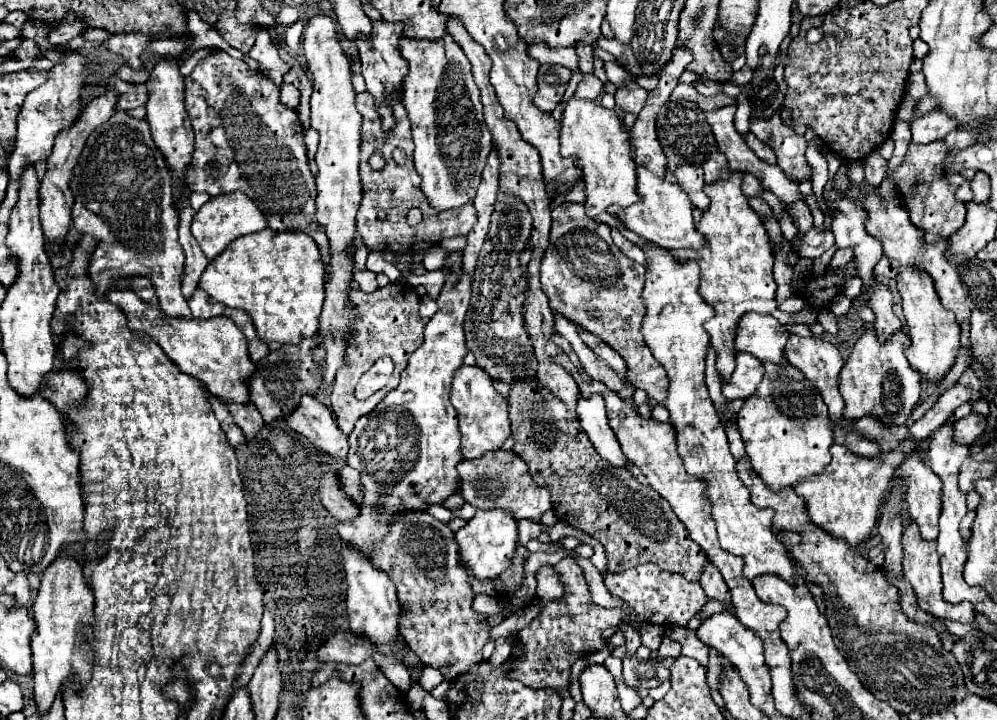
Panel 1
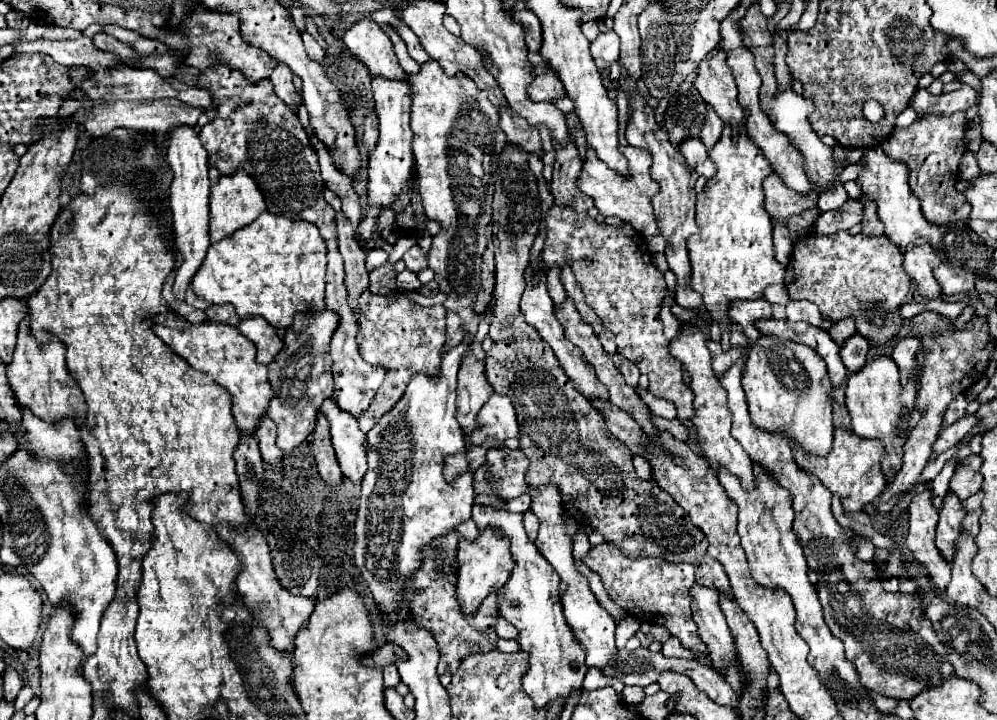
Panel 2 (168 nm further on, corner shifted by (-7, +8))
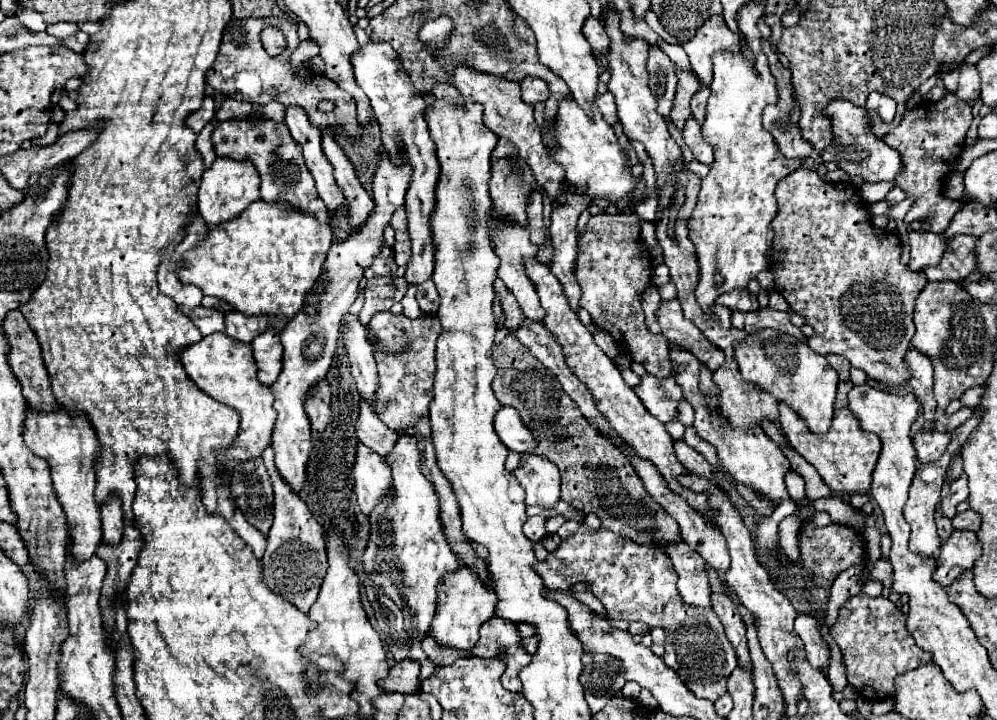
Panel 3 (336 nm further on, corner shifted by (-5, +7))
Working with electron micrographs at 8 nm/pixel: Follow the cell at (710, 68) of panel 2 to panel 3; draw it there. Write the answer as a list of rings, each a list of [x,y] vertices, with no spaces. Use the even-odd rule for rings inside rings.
[[[713,15],[705,21],[701,31],[697,31],[697,35],[683,45],[683,49],[689,55],[691,69],[701,79],[701,85],[707,87],[711,83],[711,75],[713,75],[711,55],[719,49],[729,49],[729,51],[737,53],[739,43],[741,43],[741,37],[737,33],[729,31],[723,17]]]

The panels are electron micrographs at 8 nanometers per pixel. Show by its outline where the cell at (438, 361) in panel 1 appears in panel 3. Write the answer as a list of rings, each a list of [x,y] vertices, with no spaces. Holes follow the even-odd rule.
[[[401,435],[387,463],[393,471],[395,491],[391,505],[379,505],[371,515],[371,535],[363,555],[367,575],[365,591],[375,611],[379,635],[391,657],[395,661],[419,661],[421,679],[427,679],[429,673],[435,671],[435,665],[421,649],[421,641],[427,637],[429,623],[435,615],[437,585],[441,585],[449,573],[455,573],[461,563],[441,531],[441,521],[437,519],[437,495],[433,485],[421,475],[417,441],[409,435]],[[399,643],[407,643],[409,647],[397,647]]]

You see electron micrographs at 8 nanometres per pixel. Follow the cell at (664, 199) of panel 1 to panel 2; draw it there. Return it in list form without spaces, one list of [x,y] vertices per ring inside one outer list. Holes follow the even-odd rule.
[[[621,146],[621,150],[629,162],[631,178],[625,180],[621,174],[615,174],[613,170],[609,170],[603,162],[599,162],[599,158],[595,158],[595,154],[591,154],[591,148],[589,148],[587,160],[579,174],[579,188],[581,188],[581,192],[585,192],[587,196],[591,196],[595,200],[595,206],[599,208],[599,212],[603,216],[621,218],[623,222],[631,224],[633,230],[637,230],[643,238],[661,234],[657,218],[653,214],[653,206],[651,206],[651,198],[659,192],[659,182],[655,182],[649,174],[649,154],[645,150],[633,148],[633,146]]]

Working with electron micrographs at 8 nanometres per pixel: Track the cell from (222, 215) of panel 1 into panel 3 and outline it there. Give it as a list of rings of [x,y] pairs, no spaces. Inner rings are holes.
[[[217,157],[215,163],[203,173],[199,185],[199,215],[205,219],[209,227],[217,227],[249,207],[253,201],[259,199],[259,175],[251,161],[233,161],[227,157]]]

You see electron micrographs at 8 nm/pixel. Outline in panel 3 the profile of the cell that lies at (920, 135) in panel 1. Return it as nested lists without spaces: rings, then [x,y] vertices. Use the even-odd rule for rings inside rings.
[[[961,65],[959,67],[959,89],[957,89],[957,97],[965,99],[965,101],[975,101],[979,99],[979,91],[981,91],[981,77],[975,65]]]

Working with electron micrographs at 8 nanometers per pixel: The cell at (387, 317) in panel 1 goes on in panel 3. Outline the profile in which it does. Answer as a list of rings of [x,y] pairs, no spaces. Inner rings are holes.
[[[385,311],[371,319],[371,329],[379,337],[379,343],[375,345],[375,361],[379,369],[377,415],[389,429],[397,431],[409,423],[417,423],[429,413],[429,403],[433,399],[435,341],[441,333],[441,323],[435,315],[409,319]]]

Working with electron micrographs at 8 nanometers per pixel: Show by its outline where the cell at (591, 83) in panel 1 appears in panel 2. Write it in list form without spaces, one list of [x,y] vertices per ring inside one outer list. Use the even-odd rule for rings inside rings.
[[[615,32],[599,34],[599,38],[591,44],[591,56],[599,72],[607,70],[609,64],[619,58],[619,36]]]

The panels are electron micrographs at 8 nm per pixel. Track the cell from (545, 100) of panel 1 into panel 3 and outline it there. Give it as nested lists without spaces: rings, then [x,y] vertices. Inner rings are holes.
[[[525,77],[519,85],[521,85],[521,97],[525,103],[533,105],[539,101],[547,101],[547,97],[549,97],[549,87],[539,77]]]

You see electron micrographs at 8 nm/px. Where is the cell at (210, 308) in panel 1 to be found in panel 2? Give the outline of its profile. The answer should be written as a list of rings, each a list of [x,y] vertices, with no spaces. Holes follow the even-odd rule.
[[[229,304],[225,306],[209,306],[205,310],[205,316],[207,320],[215,320],[215,322],[223,322],[223,324],[229,324],[229,326],[237,326],[239,324],[239,316],[235,314],[235,308],[231,308]]]

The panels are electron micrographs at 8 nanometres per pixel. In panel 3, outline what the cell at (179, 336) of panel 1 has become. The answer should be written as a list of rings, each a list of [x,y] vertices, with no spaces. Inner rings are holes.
[[[213,333],[203,337],[199,343],[181,351],[181,361],[195,381],[195,385],[213,397],[219,403],[233,407],[241,413],[241,427],[237,439],[219,455],[219,465],[231,463],[245,463],[251,459],[259,459],[261,451],[271,443],[271,429],[275,423],[275,409],[273,409],[273,393],[259,383],[257,379],[257,363],[253,359],[253,349],[247,343],[237,343],[229,339],[225,333]]]

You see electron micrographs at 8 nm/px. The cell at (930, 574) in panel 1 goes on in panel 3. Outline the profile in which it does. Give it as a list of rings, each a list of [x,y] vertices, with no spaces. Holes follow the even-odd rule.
[[[973,413],[973,417],[969,421],[965,421],[959,429],[955,429],[951,433],[951,443],[947,447],[947,451],[943,453],[943,457],[939,461],[933,461],[933,463],[919,463],[917,465],[917,471],[915,471],[915,477],[913,477],[913,483],[911,483],[911,489],[909,489],[909,499],[903,507],[903,517],[907,519],[907,523],[911,525],[911,539],[909,539],[909,549],[913,553],[921,553],[921,555],[935,555],[937,549],[939,549],[939,539],[937,539],[937,527],[935,527],[935,505],[939,503],[939,495],[941,495],[941,487],[943,487],[943,479],[945,479],[945,473],[949,469],[949,463],[951,463],[951,457],[961,449],[961,445],[967,441],[967,437],[971,435],[971,431],[979,425],[981,421],[981,413]]]

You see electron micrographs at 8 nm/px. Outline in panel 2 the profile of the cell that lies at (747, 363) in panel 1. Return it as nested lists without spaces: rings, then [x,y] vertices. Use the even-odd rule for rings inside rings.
[[[709,340],[709,350],[711,350],[711,360],[713,360],[713,372],[715,372],[717,376],[725,374],[725,372],[731,368],[731,364],[733,364],[737,358],[741,358],[741,354],[745,352],[743,346],[735,346],[735,348],[731,348],[729,352],[725,352],[719,342],[711,342],[711,340]]]

